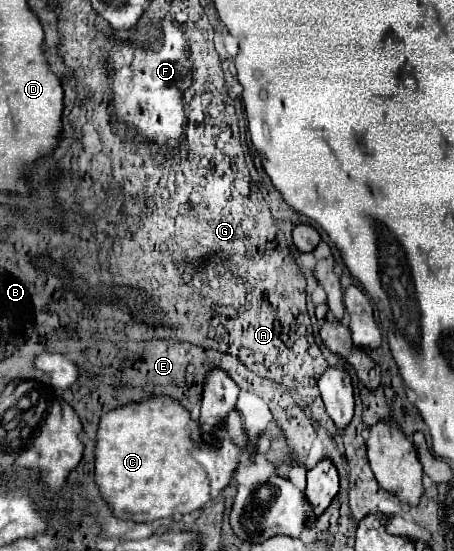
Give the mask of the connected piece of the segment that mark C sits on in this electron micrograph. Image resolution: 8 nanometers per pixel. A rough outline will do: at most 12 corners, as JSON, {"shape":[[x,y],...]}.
{"shape":[[167,395],[101,417],[95,479],[121,519],[220,496],[201,425]]}

